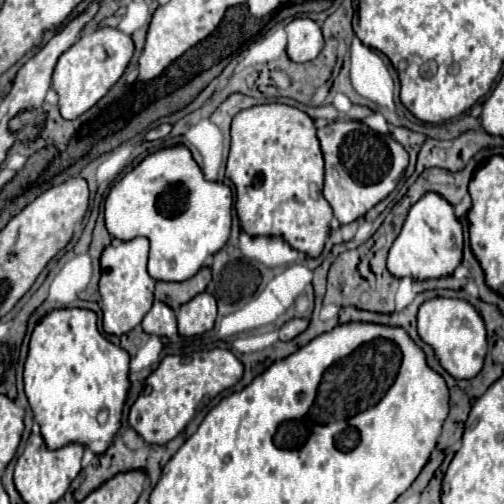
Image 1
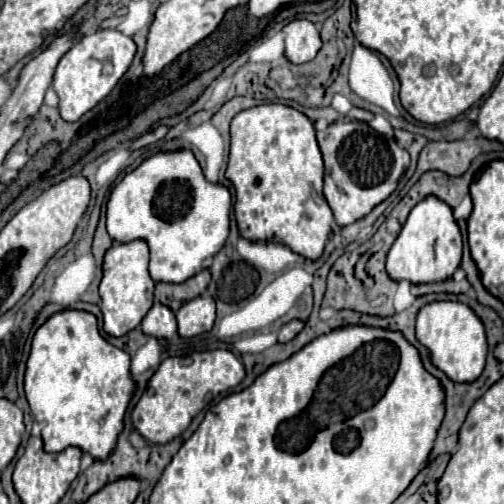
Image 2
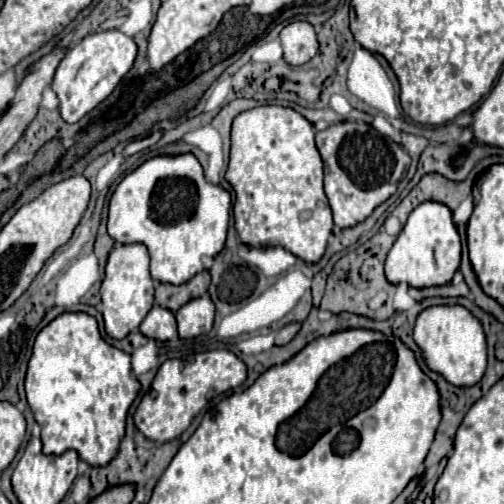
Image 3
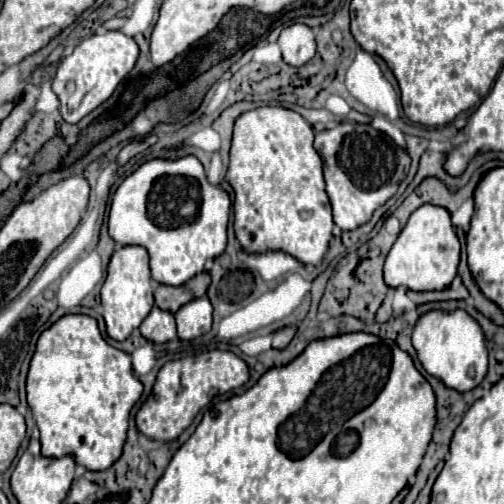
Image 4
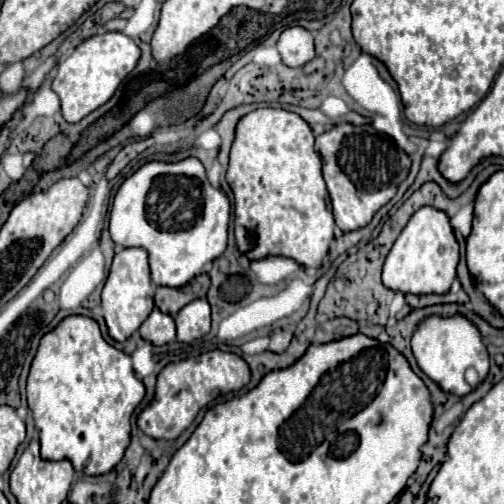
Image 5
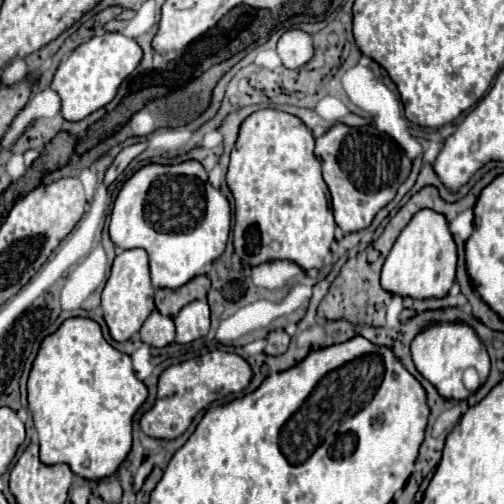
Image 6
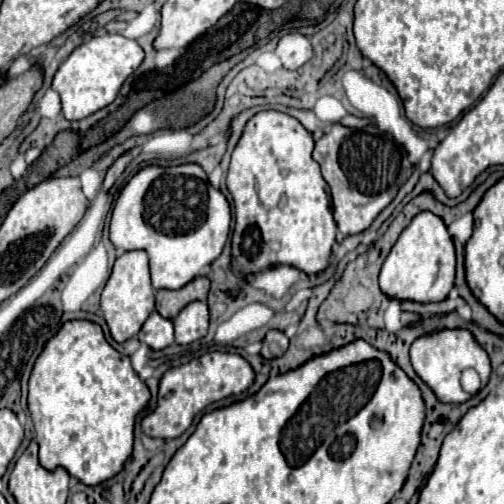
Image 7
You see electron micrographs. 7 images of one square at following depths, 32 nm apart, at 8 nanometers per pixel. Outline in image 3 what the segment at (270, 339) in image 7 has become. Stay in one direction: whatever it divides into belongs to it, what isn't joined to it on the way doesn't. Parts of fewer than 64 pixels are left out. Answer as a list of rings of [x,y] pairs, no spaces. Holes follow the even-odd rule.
[[[290,322],[290,324],[286,324],[284,328],[280,328],[278,330],[278,334],[276,334],[276,344],[288,344],[296,334],[298,334],[298,330],[300,330],[300,324],[298,322]]]

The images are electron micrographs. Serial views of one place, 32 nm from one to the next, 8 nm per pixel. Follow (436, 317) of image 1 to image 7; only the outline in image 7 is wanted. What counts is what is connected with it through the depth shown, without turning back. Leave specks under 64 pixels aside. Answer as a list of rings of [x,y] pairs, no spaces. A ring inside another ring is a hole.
[[[444,328],[444,330],[416,338],[410,348],[410,360],[412,360],[416,374],[436,392],[438,400],[444,400],[444,402],[460,404],[470,398],[470,394],[464,392],[460,384],[462,370],[474,368],[480,374],[480,380],[484,386],[490,378],[490,358],[486,350],[478,344],[474,334],[466,328]]]

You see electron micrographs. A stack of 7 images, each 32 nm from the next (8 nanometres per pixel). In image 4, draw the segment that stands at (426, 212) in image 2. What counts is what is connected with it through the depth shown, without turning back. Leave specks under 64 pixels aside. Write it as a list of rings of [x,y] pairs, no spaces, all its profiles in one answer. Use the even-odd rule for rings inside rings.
[[[422,204],[416,208],[394,242],[386,264],[384,280],[388,286],[406,286],[410,290],[442,290],[450,286],[460,262],[460,240],[450,222],[450,212],[442,206]]]

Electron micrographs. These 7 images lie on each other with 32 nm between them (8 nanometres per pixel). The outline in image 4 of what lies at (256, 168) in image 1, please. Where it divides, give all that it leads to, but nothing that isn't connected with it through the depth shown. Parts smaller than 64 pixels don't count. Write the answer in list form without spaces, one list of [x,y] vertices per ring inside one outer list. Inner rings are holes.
[[[262,106],[240,114],[234,122],[230,164],[226,180],[234,190],[234,230],[242,250],[266,252],[284,250],[304,264],[320,264],[332,236],[332,208],[324,192],[322,160],[314,148],[314,128],[294,110],[282,106]]]

